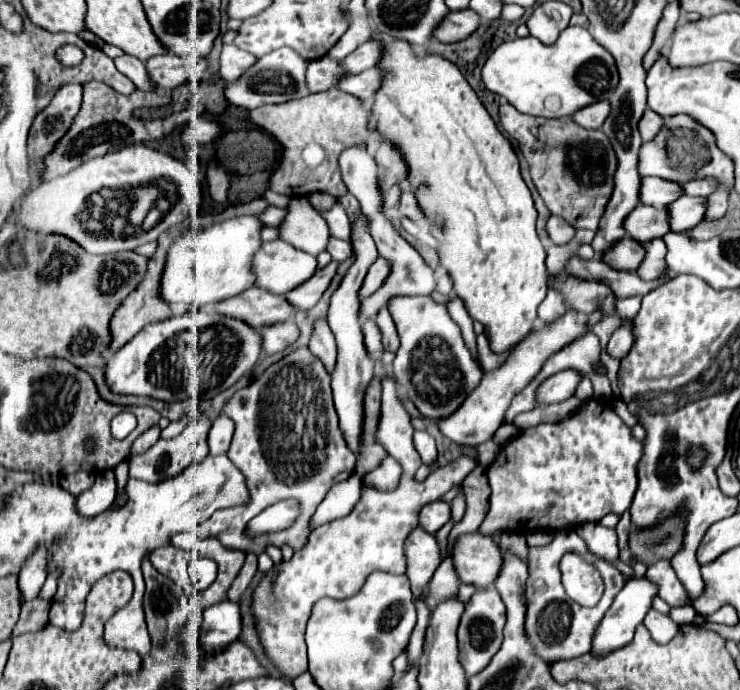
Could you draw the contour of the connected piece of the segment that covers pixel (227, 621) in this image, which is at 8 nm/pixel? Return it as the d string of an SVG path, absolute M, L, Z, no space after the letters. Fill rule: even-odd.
M218 602L204 610L200 630L200 650L204 654L218 654L226 650L240 634L240 610L234 602Z

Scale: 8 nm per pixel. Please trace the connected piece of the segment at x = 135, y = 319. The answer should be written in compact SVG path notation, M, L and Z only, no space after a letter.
M172 226L172 228L168 228L164 234L160 234L160 238L158 238L158 248L156 248L156 252L148 258L148 270L146 270L146 274L144 274L144 280L142 280L142 282L138 284L138 288L136 288L134 292L130 292L130 294L118 304L118 308L114 310L112 320L110 320L110 338L112 338L112 342L110 342L110 352L120 350L120 348L122 348L128 340L132 340L146 324L150 324L150 322L160 322L160 320L168 320L168 318L172 316L170 308L168 308L164 302L160 302L160 298L158 298L158 280L160 280L160 268L164 266L164 258L166 258L168 246L170 246L172 238L176 238L180 232L182 232L180 226Z

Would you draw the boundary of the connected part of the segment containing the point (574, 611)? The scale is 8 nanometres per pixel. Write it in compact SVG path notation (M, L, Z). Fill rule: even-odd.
M558 530L550 544L528 548L524 632L526 632L526 640L532 646L532 652L538 658L542 658L546 664L554 664L558 660L570 660L586 654L592 642L592 630L596 628L596 622L600 622L604 610L608 610L612 598L620 592L620 586L624 586L624 582L626 578L614 566L608 566L608 562L600 562L600 558L587 550L585 542L580 542L580 536L574 530ZM566 552L576 552L599 570L605 590L602 600L594 608L582 608L574 604L574 600L570 600L568 594L564 592L564 586L560 582L560 560Z

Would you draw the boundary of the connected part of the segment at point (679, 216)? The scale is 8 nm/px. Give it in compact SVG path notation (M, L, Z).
M682 196L668 204L668 224L672 232L684 232L702 222L704 216L704 202L706 198L692 198Z

